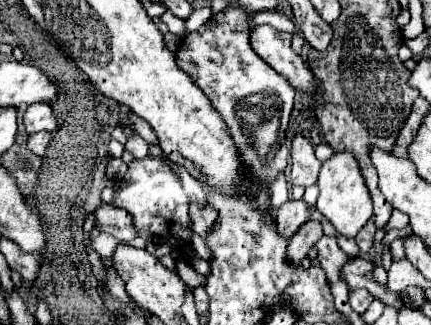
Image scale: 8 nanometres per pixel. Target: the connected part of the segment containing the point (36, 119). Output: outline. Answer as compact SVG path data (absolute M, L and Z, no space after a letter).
M32 104L28 106L28 110L24 112L24 126L28 134L34 132L52 132L56 130L56 118L52 114L52 108L48 104Z

